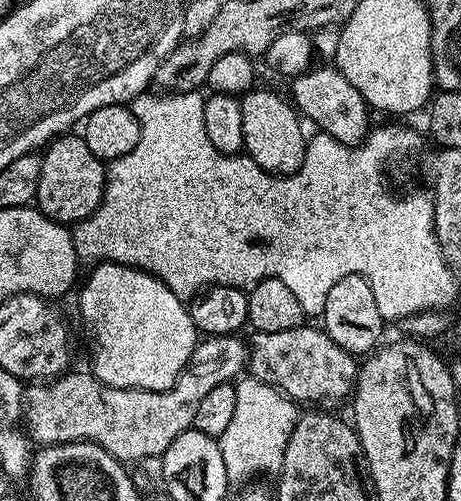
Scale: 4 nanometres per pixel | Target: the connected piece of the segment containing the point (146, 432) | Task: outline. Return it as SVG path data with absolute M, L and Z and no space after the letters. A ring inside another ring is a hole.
M237 334L205 336L195 346L189 366L167 392L116 388L104 384L89 370L70 370L48 382L30 383L25 388L24 423L32 439L41 446L86 440L103 446L122 462L162 457L179 434L193 428L203 397L215 386L236 381L246 371L249 350L241 338Z

